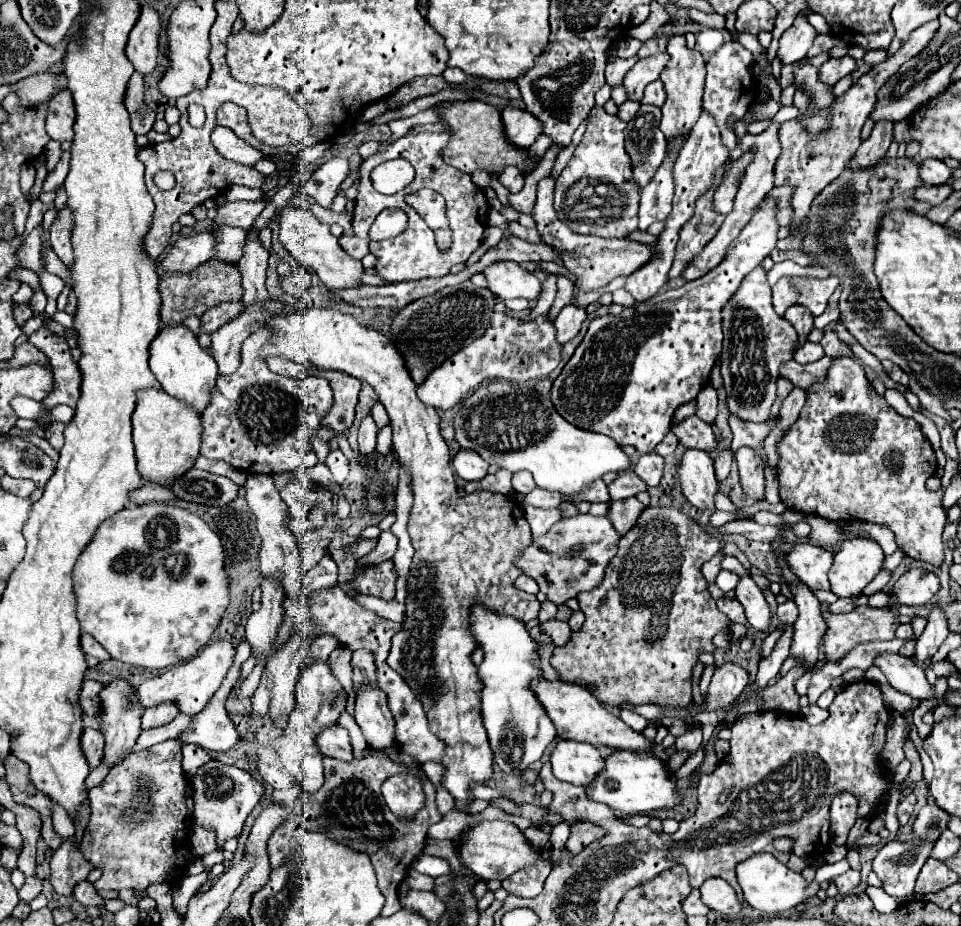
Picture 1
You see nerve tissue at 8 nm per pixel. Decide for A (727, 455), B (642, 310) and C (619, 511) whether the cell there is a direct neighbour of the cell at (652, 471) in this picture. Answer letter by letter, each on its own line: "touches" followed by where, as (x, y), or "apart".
A: apart
B: touches (646, 452)
C: apart

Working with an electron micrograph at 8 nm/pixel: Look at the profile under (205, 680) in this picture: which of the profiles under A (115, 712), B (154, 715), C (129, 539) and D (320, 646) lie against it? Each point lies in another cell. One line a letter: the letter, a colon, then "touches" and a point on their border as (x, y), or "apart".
A: touches (138, 698)
B: touches (166, 700)
C: touches (184, 661)
D: apart

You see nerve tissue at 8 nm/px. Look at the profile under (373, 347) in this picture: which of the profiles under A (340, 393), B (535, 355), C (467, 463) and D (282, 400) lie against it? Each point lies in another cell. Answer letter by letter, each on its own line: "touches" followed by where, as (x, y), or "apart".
A: touches (347, 373)
B: touches (423, 401)
C: touches (452, 467)
D: touches (266, 342)

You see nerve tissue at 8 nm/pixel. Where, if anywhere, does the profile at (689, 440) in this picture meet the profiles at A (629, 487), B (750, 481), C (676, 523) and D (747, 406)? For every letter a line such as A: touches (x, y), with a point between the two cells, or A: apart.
A: apart
B: apart
C: apart
D: apart

